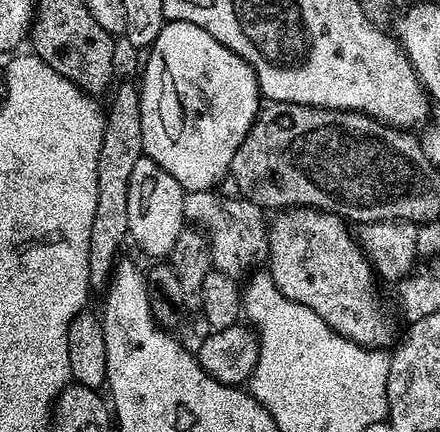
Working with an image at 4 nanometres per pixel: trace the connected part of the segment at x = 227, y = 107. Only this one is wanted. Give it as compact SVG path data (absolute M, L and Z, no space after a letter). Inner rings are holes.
M168 21L158 37L164 51L164 60L174 77L176 95L172 95L170 99L166 97L166 103L162 103L162 107L170 105L168 125L162 129L156 127L158 137L148 137L146 131L143 139L144 154L168 171L185 192L209 192L231 172L233 157L259 116L262 107L260 84L256 81L255 71L242 58L218 43L218 39L210 35L210 31L194 27L194 23Z

